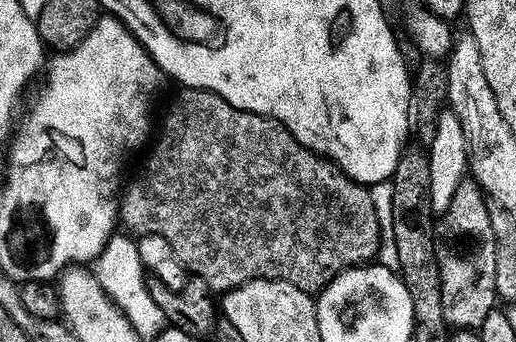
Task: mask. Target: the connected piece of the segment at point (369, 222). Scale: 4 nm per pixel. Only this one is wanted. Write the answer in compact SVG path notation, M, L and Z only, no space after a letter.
M186 88L174 100L174 105L166 112L162 120L162 129L158 132L158 141L142 168L142 173L125 189L120 200L120 224L127 233L147 236L156 234L172 246L172 250L180 258L187 273L196 274L197 279L208 282L211 292L225 294L233 288L240 287L253 280L283 280L292 282L300 290L317 294L328 287L332 280L344 270L357 268L359 264L371 263L377 257L378 248L382 244L384 229L378 220L378 210L373 205L369 187L357 184L348 174L344 174L331 160L324 156L317 156L312 150L305 148L292 133L271 120L269 116L261 116L259 112L240 110L232 106L223 96L215 92L208 92L205 88Z

